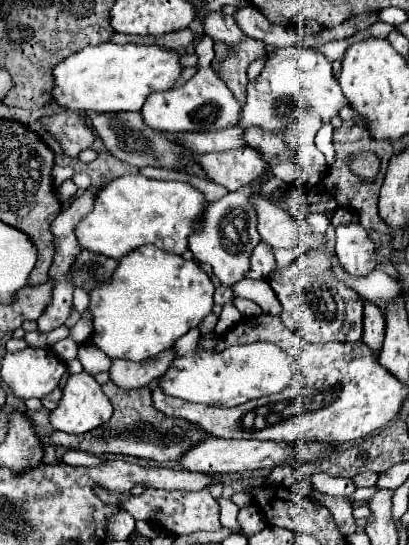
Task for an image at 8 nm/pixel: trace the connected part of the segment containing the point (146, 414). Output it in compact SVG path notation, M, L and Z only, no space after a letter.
M107 382L103 386L103 394L113 402L113 416L107 424L99 426L97 430L91 430L89 434L65 434L65 432L53 432L51 440L55 446L65 446L73 450L83 450L95 456L101 454L125 454L125 456L137 456L147 458L155 462L177 462L193 442L205 440L207 434L201 434L201 430L193 430L189 422L173 420L173 418L161 418L157 410L151 406L151 394L149 388L141 390L117 390L113 382Z

